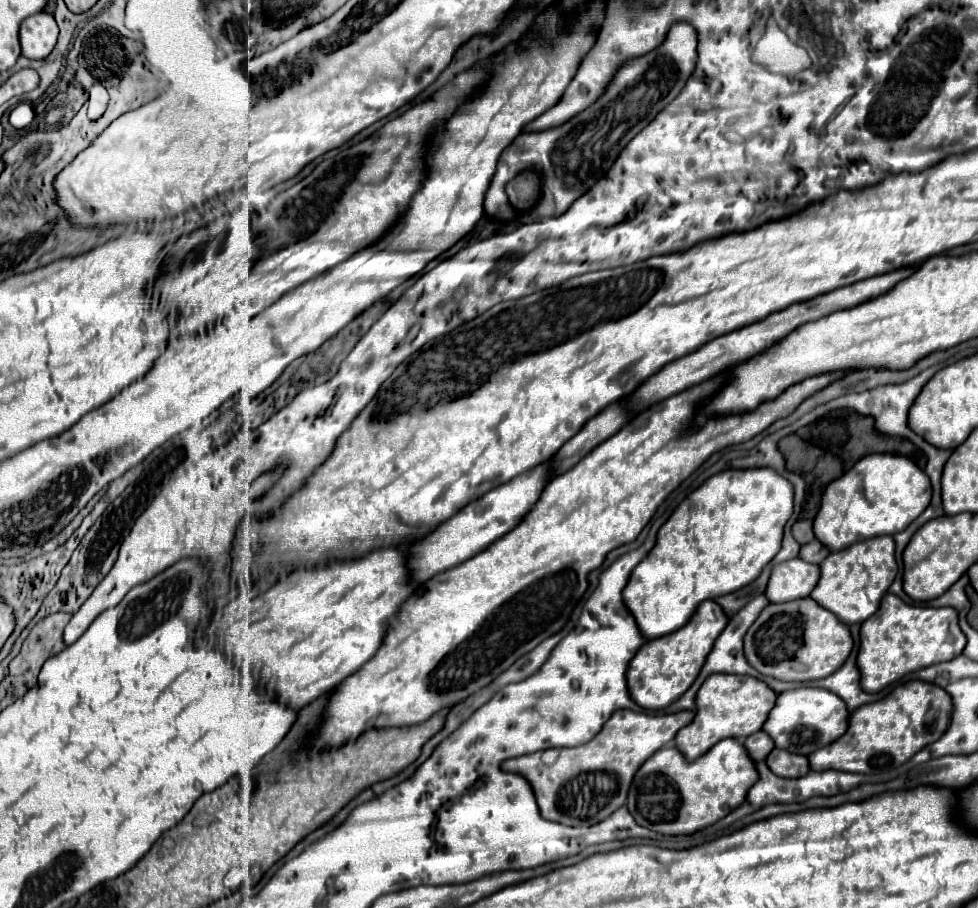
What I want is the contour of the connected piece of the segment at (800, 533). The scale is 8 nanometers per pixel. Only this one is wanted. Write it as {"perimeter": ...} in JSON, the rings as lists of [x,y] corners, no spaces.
{"perimeter":[[[798,520],[792,526],[792,534],[800,544],[808,544],[814,540],[814,532],[812,532],[812,520]]]}

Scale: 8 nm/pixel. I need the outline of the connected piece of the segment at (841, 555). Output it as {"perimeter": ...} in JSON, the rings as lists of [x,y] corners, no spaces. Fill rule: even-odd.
{"perimeter":[[[876,536],[858,544],[852,544],[846,550],[832,552],[820,564],[820,580],[812,590],[812,598],[836,614],[844,624],[856,624],[868,620],[880,606],[882,596],[888,592],[890,584],[898,574],[896,564],[896,542],[892,536]]]}

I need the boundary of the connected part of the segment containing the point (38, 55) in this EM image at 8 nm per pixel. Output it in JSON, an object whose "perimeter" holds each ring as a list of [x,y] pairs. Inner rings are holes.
{"perimeter":[[[38,12],[34,16],[28,16],[20,26],[22,56],[34,60],[46,58],[58,42],[58,32],[60,30],[52,14]]]}

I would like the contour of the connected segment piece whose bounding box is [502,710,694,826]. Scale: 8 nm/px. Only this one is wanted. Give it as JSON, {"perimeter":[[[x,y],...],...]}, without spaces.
{"perimeter":[[[616,710],[612,714],[612,718],[604,724],[604,728],[588,744],[582,744],[576,748],[560,748],[560,756],[554,764],[546,766],[542,762],[542,752],[534,752],[534,754],[506,760],[502,764],[502,770],[522,774],[530,782],[530,786],[536,794],[536,802],[538,802],[542,818],[560,822],[566,826],[592,826],[592,824],[606,820],[612,812],[616,812],[626,802],[626,794],[630,790],[636,770],[654,752],[658,752],[660,748],[670,744],[676,738],[678,730],[688,726],[692,720],[694,720],[692,710],[682,710],[676,714],[644,714],[644,712],[634,712],[634,710]]]}

